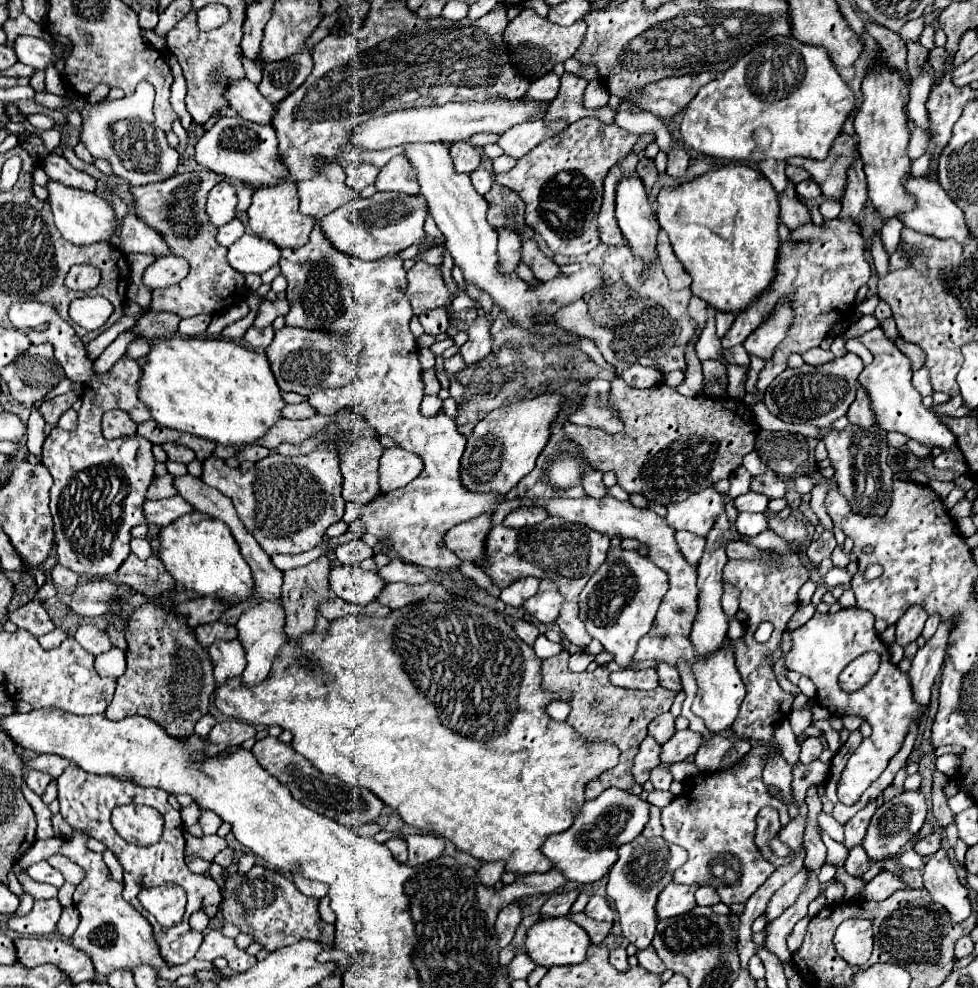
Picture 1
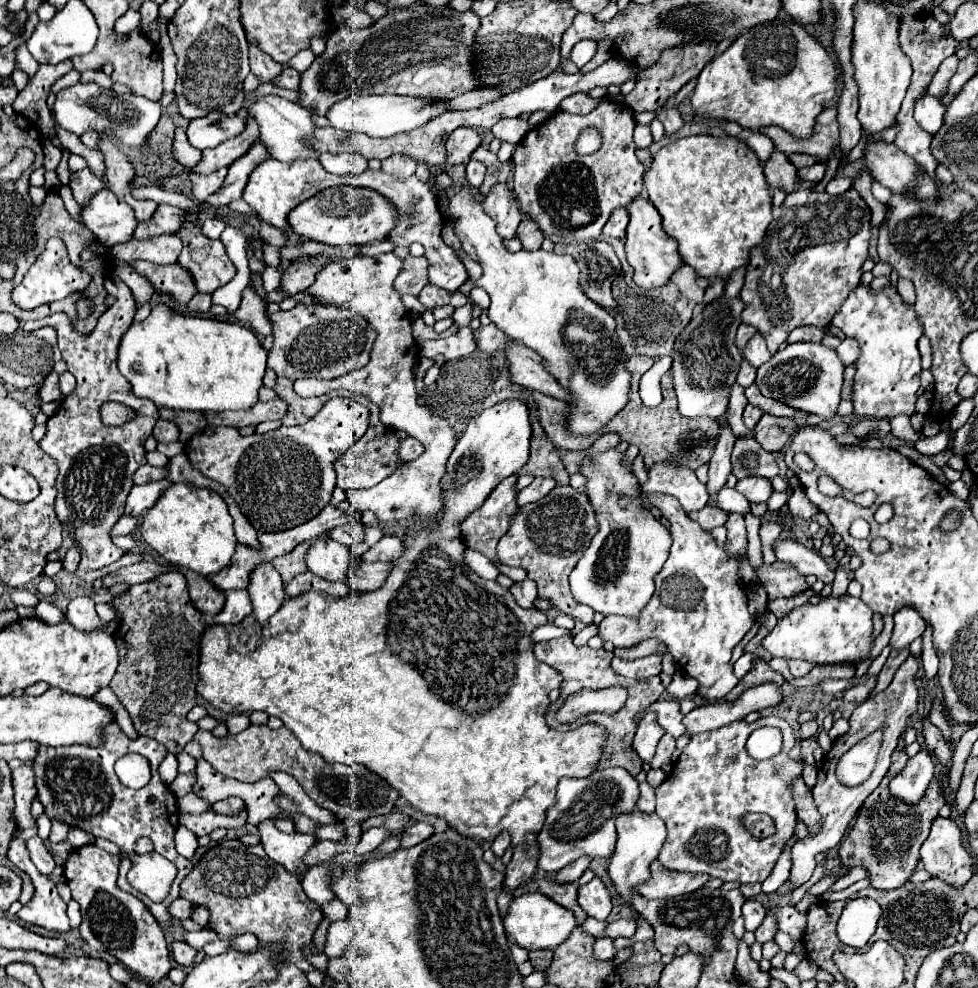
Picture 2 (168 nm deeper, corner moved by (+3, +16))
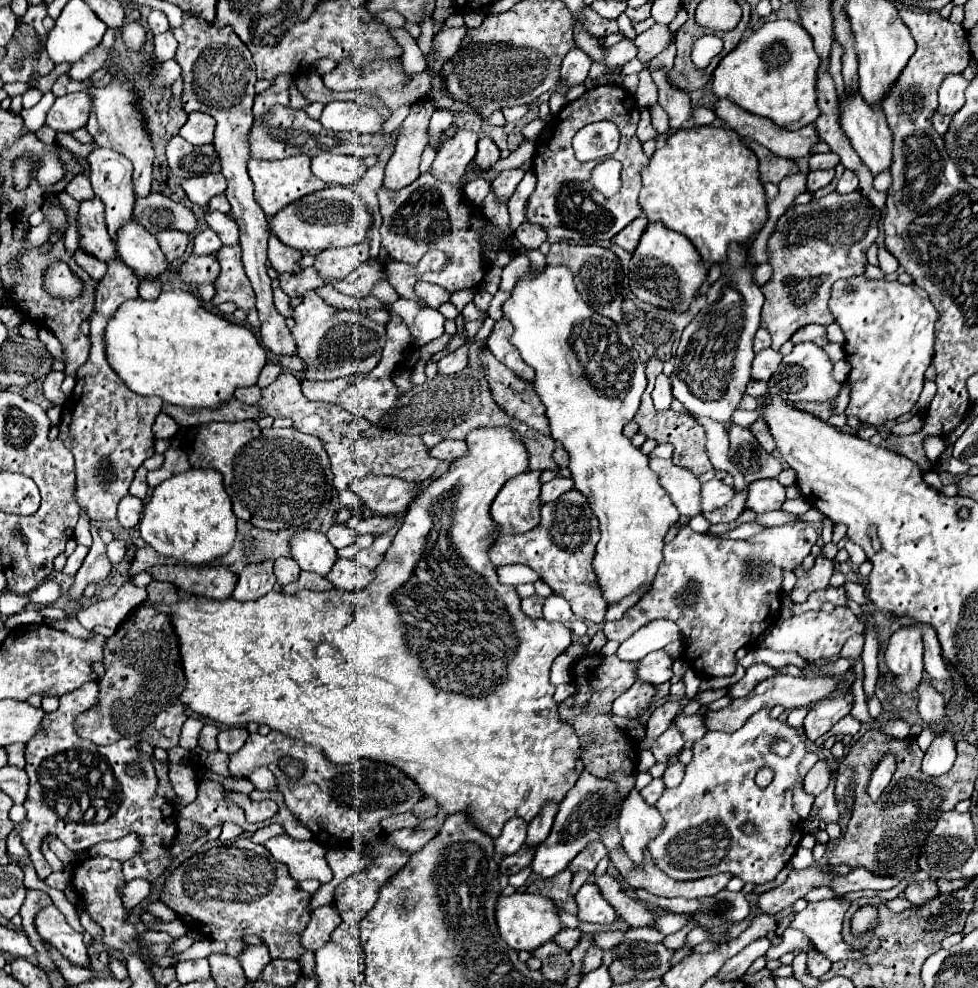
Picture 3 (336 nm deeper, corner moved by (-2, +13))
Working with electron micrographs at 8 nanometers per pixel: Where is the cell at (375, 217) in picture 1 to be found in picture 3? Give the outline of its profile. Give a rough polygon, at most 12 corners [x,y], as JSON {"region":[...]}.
{"region":[[349,187],[289,203],[269,227],[307,253],[355,245],[371,213]]}

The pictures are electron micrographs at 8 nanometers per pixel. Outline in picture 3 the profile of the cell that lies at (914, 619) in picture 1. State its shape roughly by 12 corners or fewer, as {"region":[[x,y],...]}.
{"region":[[901,627],[885,649],[901,693],[923,677],[923,639]]}

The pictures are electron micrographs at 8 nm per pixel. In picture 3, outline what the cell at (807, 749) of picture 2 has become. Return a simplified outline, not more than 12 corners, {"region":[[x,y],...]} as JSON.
{"region":[[817,761],[803,781],[803,791],[817,797],[829,785],[831,771]]}

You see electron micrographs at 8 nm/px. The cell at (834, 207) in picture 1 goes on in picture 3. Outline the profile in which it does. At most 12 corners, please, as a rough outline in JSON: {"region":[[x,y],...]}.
{"region":[[845,169],[837,181],[839,193],[853,193],[857,189],[857,175]]}

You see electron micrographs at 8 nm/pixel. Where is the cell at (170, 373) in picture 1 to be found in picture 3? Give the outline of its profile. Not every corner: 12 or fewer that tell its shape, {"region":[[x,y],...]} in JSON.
{"region":[[183,289],[121,303],[105,357],[131,391],[217,409],[267,351]]}

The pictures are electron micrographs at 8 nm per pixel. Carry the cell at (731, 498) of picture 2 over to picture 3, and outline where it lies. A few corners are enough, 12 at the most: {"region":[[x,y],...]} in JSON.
{"region":[[719,479],[701,485],[701,511],[715,511],[731,501],[733,487]]}

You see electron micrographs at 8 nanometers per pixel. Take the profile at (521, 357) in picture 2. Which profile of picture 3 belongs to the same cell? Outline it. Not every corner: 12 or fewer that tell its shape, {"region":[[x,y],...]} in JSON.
{"region":[[503,317],[487,337],[487,347],[515,375],[531,381],[535,371],[511,343],[513,325]]}

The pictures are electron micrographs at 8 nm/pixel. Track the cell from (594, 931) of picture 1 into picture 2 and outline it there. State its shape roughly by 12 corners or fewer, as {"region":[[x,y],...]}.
{"region":[[530,880],[512,896],[540,892],[572,910],[578,924],[588,914],[578,904],[578,882]]}

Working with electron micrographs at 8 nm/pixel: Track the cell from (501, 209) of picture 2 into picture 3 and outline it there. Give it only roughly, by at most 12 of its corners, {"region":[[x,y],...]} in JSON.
{"region":[[521,169],[503,171],[493,179],[499,199],[509,199],[523,179]]}

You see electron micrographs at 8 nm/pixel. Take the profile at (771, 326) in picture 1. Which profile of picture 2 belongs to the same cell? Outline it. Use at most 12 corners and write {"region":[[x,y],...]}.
{"region":[[762,332],[746,344],[744,358],[754,366],[770,360]]}

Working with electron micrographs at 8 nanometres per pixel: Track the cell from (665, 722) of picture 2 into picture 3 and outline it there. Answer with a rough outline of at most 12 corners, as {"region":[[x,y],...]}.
{"region":[[677,715],[675,723],[687,743],[707,733],[701,715]]}

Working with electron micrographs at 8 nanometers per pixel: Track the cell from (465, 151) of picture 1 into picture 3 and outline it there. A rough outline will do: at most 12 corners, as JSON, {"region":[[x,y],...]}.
{"region":[[457,131],[431,165],[431,175],[457,185],[477,153],[477,135]]}

